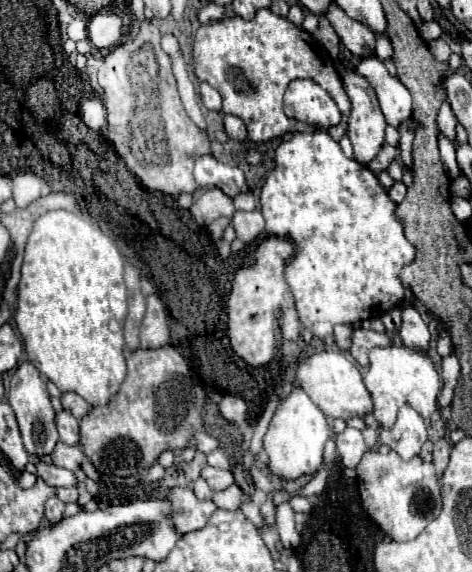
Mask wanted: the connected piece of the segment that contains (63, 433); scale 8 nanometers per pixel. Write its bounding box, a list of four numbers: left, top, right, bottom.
[56,410,80,446]

